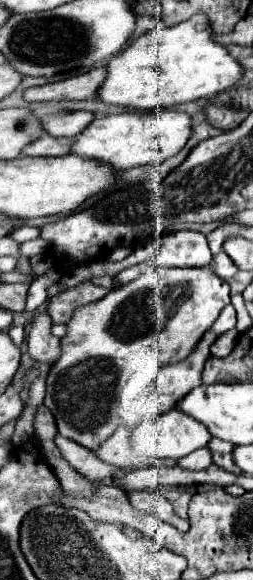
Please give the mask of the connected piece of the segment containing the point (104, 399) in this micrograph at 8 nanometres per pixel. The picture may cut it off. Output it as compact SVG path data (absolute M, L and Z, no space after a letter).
M155 266L151 270L147 270L145 274L141 274L137 280L133 282L127 282L127 284L121 284L117 288L113 288L105 298L101 298L99 302L91 302L91 304L83 304L81 308L77 308L71 316L71 320L67 322L67 334L61 338L61 356L59 360L55 360L55 364L51 366L51 372L47 376L47 396L45 396L45 406L53 412L55 420L57 420L57 428L59 428L59 434L65 436L65 438L71 438L75 440L77 444L85 446L85 448L91 448L91 450L97 450L117 428L119 424L119 416L115 414L117 412L117 388L119 388L119 376L127 376L127 374L121 374L123 366L147 366L147 374L149 374L149 384L155 380L157 372L161 366L167 366L167 364L175 364L175 362L181 362L183 358L187 358L197 342L201 340L201 336L213 326L213 322L217 320L219 312L223 306L227 306L231 300L229 300L229 284L225 280L221 280L219 276L215 276L209 268L163 268L163 266Z

